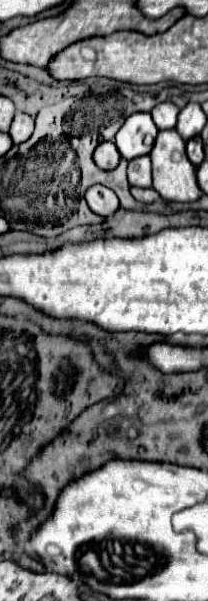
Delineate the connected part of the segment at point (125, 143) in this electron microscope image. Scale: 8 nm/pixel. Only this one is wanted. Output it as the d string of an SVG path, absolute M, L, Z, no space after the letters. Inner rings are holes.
M135 112L119 128L115 136L115 144L125 160L133 160L137 156L145 156L151 152L155 136L157 136L157 126L151 114Z

